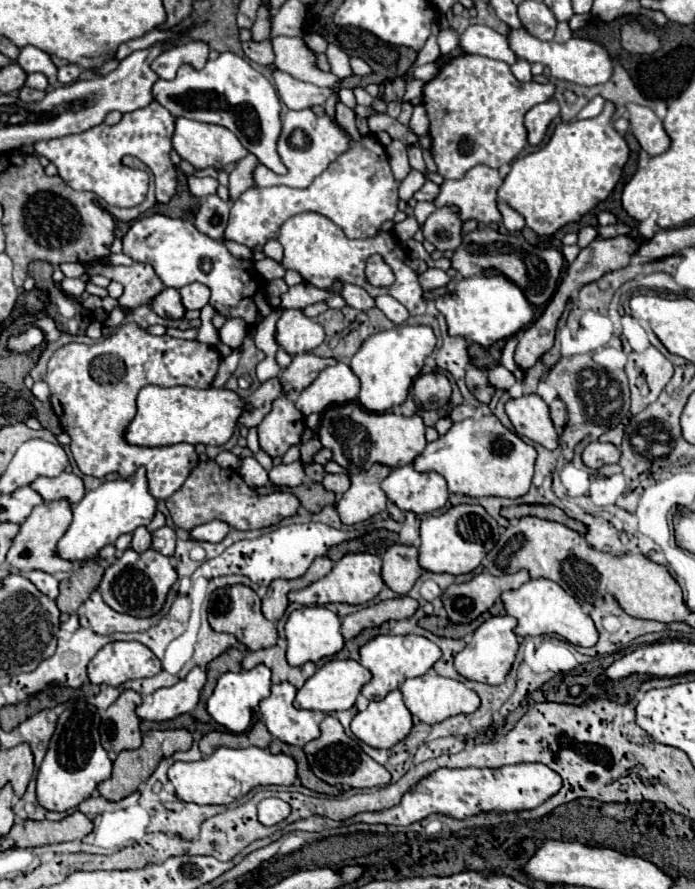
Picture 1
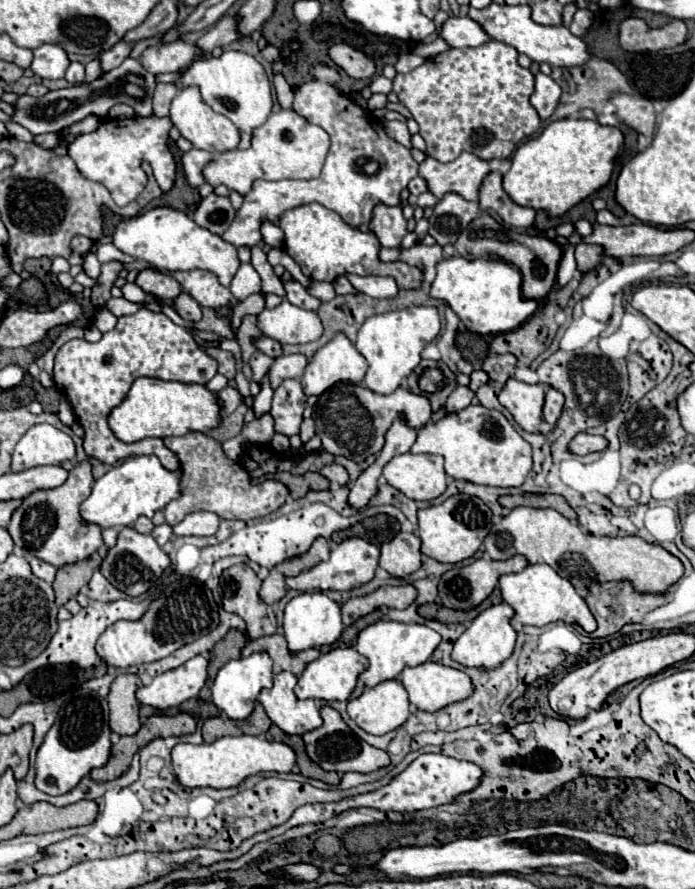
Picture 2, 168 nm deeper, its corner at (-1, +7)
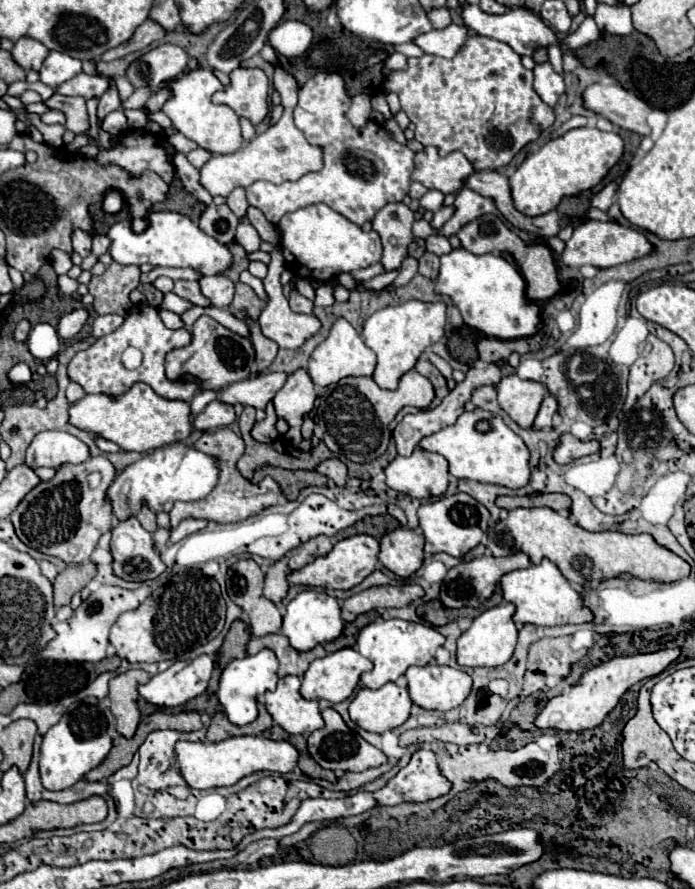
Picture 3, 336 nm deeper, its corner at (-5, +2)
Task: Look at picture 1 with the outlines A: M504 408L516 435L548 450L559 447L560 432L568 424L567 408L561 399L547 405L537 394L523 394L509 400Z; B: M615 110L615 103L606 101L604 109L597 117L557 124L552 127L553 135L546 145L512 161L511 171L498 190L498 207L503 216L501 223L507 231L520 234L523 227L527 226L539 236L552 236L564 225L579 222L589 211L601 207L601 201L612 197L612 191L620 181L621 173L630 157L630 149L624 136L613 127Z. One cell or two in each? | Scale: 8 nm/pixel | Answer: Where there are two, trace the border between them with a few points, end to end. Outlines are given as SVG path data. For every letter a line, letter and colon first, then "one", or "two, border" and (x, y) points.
A: two, border (548, 405), (552, 423), (559, 432)
B: two, border (498, 200), (502, 200), (514, 209), (522, 217), (526, 225)

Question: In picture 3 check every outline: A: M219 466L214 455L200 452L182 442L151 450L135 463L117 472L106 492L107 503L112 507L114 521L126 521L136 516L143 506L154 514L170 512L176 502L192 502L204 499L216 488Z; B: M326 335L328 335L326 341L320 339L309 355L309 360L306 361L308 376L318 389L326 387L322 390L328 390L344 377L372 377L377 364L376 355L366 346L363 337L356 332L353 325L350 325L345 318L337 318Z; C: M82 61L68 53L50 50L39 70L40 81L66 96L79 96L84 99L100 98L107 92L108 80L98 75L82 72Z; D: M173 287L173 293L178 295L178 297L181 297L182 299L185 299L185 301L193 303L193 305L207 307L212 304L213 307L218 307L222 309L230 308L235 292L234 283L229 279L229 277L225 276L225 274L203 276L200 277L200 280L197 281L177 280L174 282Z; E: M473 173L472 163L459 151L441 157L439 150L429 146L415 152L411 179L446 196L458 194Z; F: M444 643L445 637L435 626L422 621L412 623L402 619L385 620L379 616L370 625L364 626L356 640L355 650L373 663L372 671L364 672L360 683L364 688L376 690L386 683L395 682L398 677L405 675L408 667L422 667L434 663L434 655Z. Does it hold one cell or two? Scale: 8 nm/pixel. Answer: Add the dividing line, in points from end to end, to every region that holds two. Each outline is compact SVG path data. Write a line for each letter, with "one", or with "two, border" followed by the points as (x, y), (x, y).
A: one
B: one
C: two, border (81, 72), (78, 72), (54, 89)
D: two, border (198, 280), (199, 290), (211, 303)
E: one
F: one

